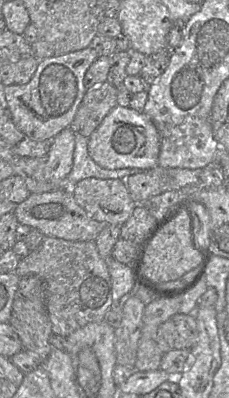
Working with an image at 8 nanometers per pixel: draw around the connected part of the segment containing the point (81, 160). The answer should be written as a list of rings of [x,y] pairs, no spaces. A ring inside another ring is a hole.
[[[76,133],[72,168],[65,180],[65,186],[74,185],[85,178],[121,179],[141,172],[139,169],[106,169],[95,163],[88,154],[87,138]]]

